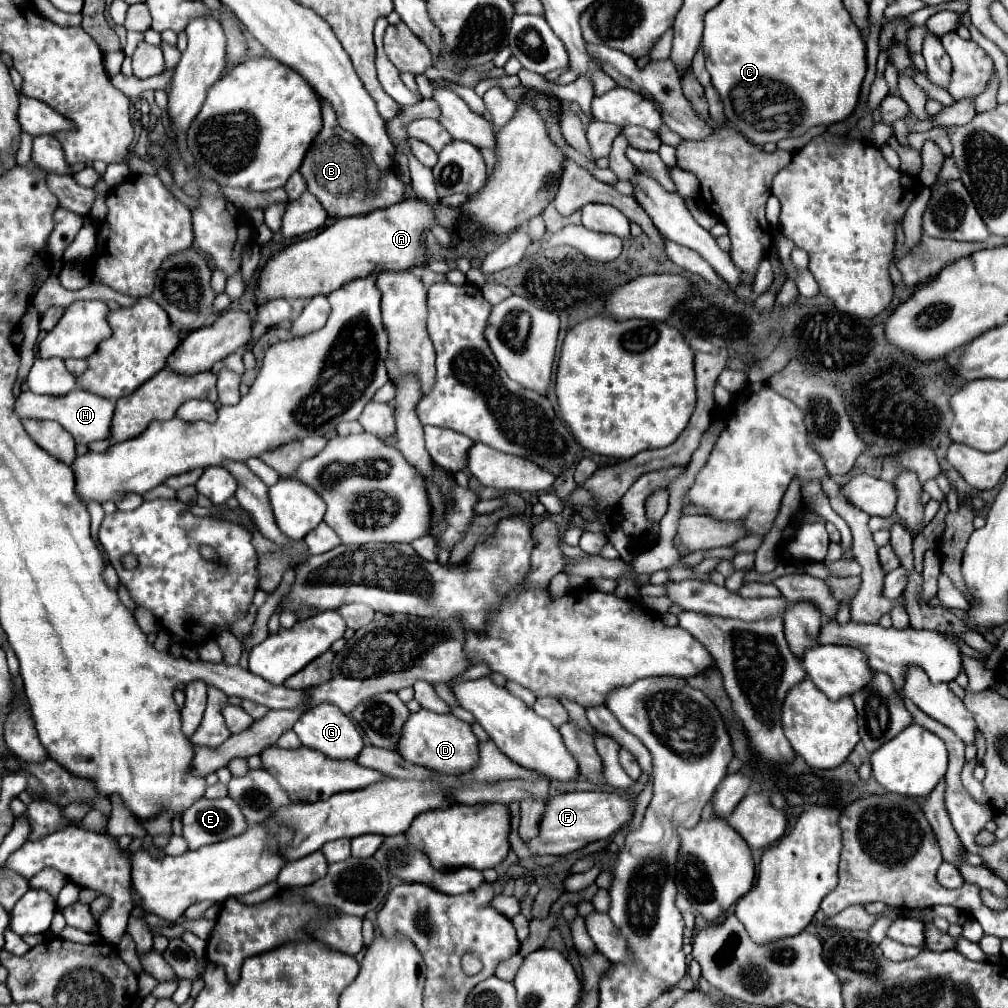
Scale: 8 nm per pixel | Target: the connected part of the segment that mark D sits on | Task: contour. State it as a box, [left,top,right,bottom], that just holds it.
[398,709,480,777]

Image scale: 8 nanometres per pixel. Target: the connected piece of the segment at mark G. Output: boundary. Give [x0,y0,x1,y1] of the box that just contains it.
[294,703,364,759]

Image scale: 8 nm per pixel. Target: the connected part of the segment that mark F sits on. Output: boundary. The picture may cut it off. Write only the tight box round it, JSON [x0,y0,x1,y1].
[526,791,634,855]

